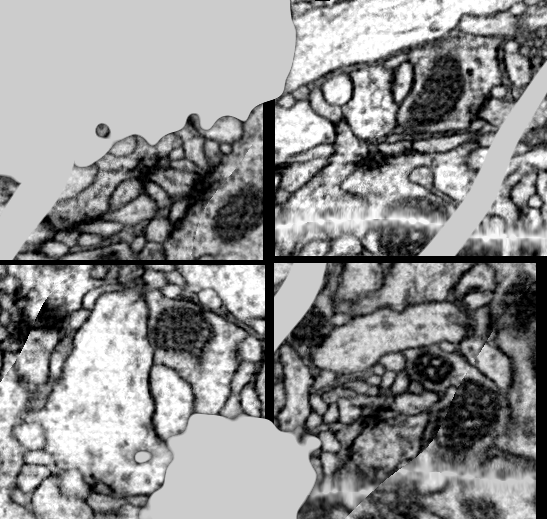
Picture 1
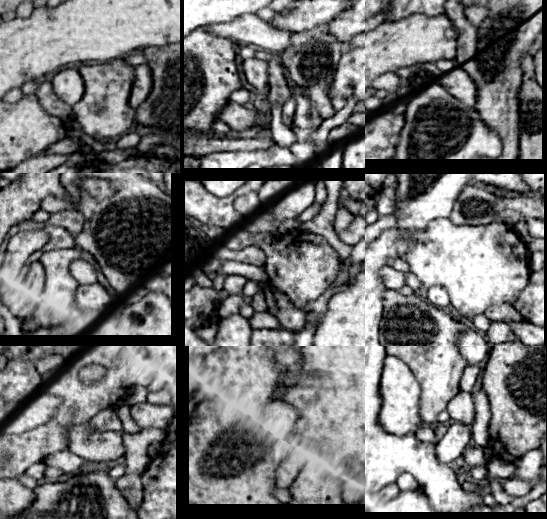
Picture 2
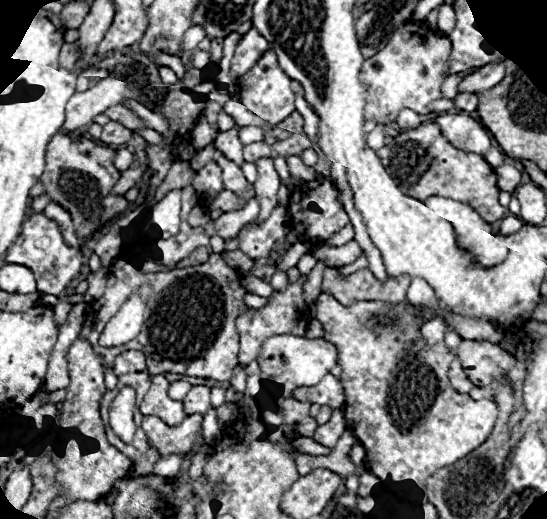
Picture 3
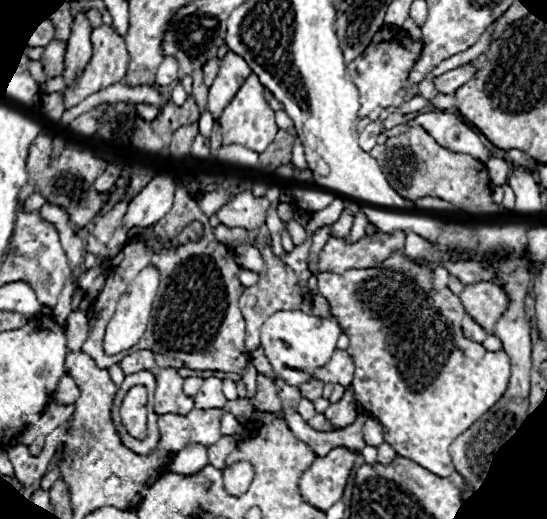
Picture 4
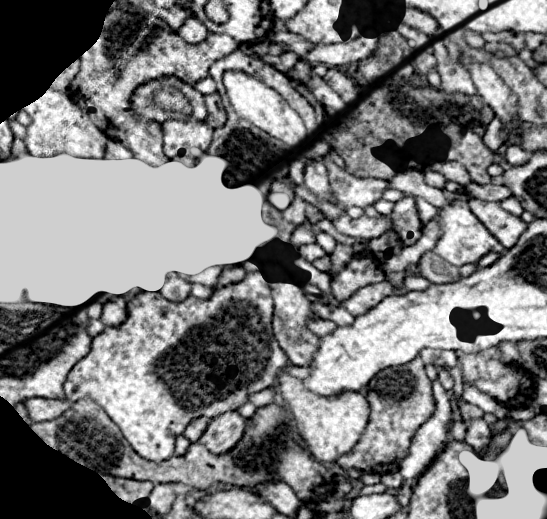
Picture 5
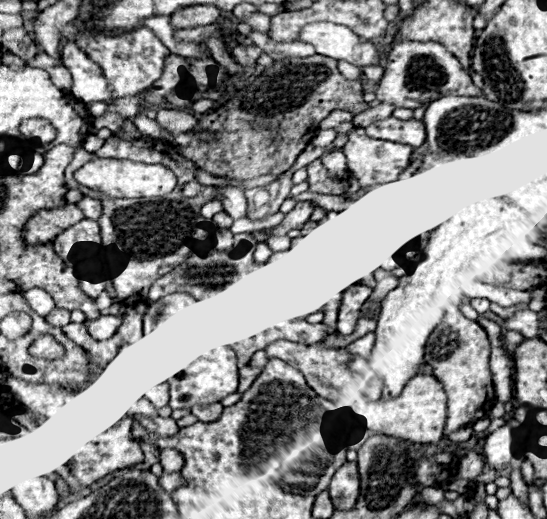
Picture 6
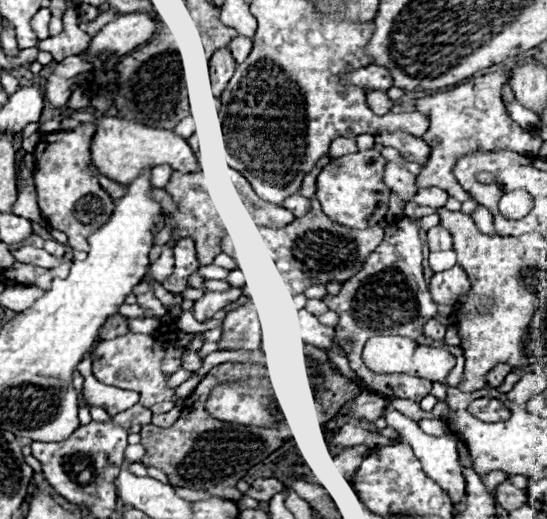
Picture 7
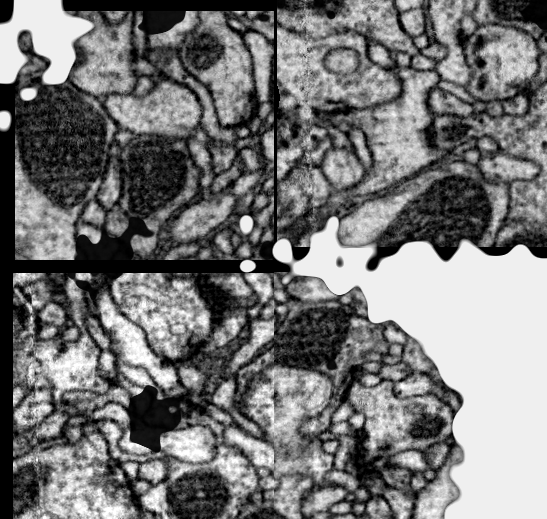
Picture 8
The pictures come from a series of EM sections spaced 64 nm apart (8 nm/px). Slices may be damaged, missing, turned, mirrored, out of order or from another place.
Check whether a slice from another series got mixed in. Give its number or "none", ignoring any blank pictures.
none

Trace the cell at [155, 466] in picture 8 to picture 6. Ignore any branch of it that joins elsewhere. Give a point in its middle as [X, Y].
[92, 206]

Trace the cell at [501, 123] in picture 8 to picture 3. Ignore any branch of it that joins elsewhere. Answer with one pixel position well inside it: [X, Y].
[406, 413]

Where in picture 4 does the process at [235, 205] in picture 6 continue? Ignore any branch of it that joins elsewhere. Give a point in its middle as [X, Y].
[248, 211]

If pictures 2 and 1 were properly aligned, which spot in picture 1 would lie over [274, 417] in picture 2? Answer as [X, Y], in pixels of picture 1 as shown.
[37, 432]

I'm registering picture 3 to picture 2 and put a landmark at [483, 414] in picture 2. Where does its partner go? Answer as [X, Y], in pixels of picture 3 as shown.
[530, 168]

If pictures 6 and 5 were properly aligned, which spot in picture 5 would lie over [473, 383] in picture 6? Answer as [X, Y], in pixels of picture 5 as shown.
[391, 437]

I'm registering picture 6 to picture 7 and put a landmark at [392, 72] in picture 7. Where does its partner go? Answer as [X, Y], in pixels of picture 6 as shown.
[160, 484]

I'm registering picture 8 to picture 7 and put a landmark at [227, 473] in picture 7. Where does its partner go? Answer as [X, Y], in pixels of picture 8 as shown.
[300, 322]

